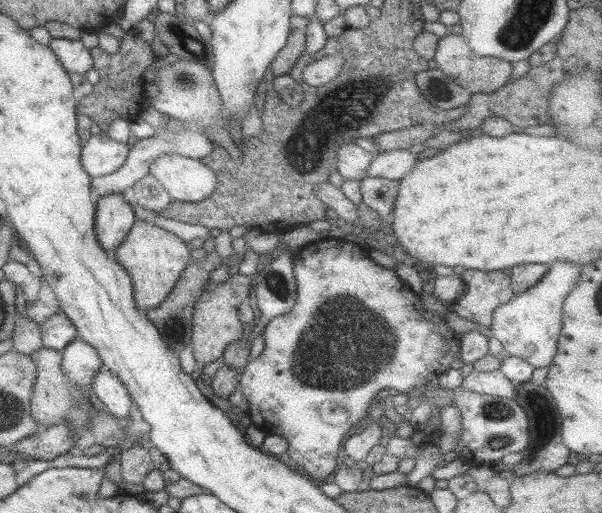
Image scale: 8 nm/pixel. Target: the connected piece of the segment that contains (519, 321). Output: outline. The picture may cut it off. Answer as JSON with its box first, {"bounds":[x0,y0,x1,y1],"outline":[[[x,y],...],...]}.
{"bounds":[489,262,582,368],"outline":[[[552,262],[550,270],[536,286],[515,294],[506,304],[498,306],[489,328],[491,335],[500,340],[508,356],[522,358],[534,368],[544,368],[552,363],[562,332],[564,299],[578,285],[580,273],[582,265],[576,262]]]}

